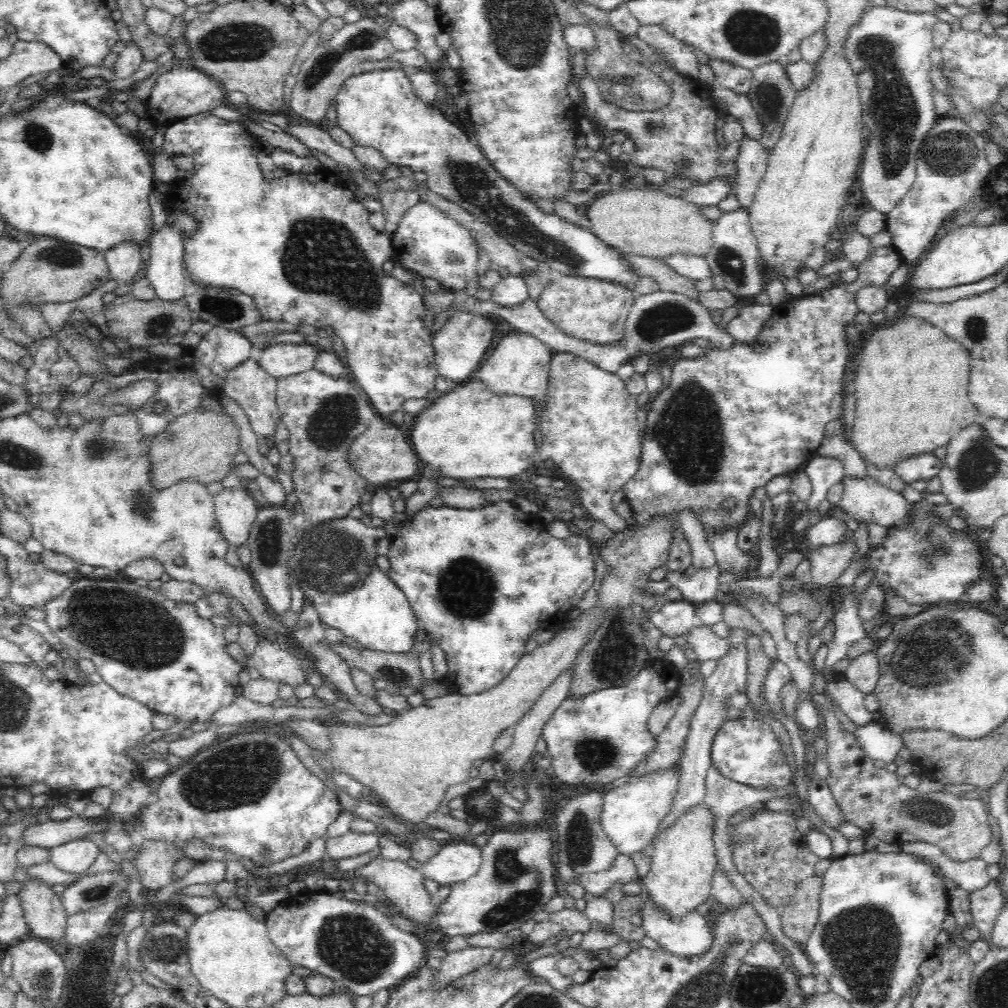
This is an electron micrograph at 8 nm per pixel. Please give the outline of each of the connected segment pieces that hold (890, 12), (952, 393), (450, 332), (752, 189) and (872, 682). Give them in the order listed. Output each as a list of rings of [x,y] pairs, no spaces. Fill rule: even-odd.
[[[868,4],[866,8],[862,10],[860,20],[858,20],[854,26],[850,26],[850,30],[846,32],[846,38],[844,38],[844,42],[842,42],[842,55],[844,55],[844,59],[850,63],[850,70],[854,71],[854,75],[856,75],[856,86],[858,87],[858,96],[860,104],[862,105],[863,126],[870,131],[868,146],[864,149],[863,160],[861,162],[862,171],[860,172],[860,183],[863,196],[868,200],[873,209],[884,212],[886,215],[894,206],[896,206],[896,204],[898,204],[898,202],[900,202],[900,200],[902,200],[902,196],[910,190],[917,172],[917,152],[920,150],[926,134],[940,119],[940,116],[934,111],[936,110],[936,107],[932,101],[932,95],[930,95],[931,82],[930,77],[928,76],[928,72],[930,72],[930,59],[928,59],[928,53],[933,47],[931,41],[932,28],[934,24],[940,20],[938,18],[938,13],[941,10],[946,9],[944,6],[937,6],[937,4],[934,6],[934,10],[930,10],[930,12],[904,12],[896,8],[890,8],[886,5],[874,6]]]
[[[901,315],[882,330],[876,330],[863,347],[854,380],[856,415],[848,442],[866,464],[874,464],[876,469],[894,470],[906,459],[930,454],[936,448],[946,446],[958,432],[979,419],[977,409],[969,402],[967,394],[971,376],[969,351],[933,324]]]
[[[456,312],[449,316],[442,327],[436,331],[433,339],[435,352],[435,368],[438,376],[448,382],[464,382],[478,371],[480,360],[486,356],[494,333],[497,330],[496,323],[484,314],[472,314]]]
[[[745,137],[739,146],[739,153],[736,157],[738,176],[732,190],[745,209],[750,206],[760,181],[764,178],[769,152],[770,148],[748,137]]]
[[[867,651],[850,660],[844,674],[860,692],[864,694],[873,692],[880,678],[880,661],[876,651]]]

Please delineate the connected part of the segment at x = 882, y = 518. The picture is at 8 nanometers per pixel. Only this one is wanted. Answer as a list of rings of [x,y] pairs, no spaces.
[[[869,475],[862,480],[844,476],[842,486],[843,497],[839,506],[848,516],[852,516],[857,521],[860,520],[862,522],[862,520],[866,520],[868,523],[882,524],[882,526],[890,528],[890,526],[900,524],[904,516],[906,516],[906,512],[908,512],[910,504],[900,491],[896,492],[878,485],[878,482],[875,482],[875,479]]]

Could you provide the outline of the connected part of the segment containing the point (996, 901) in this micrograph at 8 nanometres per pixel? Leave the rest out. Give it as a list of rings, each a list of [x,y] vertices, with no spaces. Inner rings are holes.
[[[990,880],[987,886],[968,893],[968,905],[972,915],[973,925],[979,932],[980,938],[988,943],[994,922],[1004,906],[1002,886],[997,880]]]

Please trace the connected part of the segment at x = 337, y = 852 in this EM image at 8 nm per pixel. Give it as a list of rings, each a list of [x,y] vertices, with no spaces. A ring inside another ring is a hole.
[[[349,831],[344,836],[326,839],[322,843],[326,846],[327,859],[340,861],[361,856],[379,848],[379,836],[381,835],[378,832],[356,833]]]

